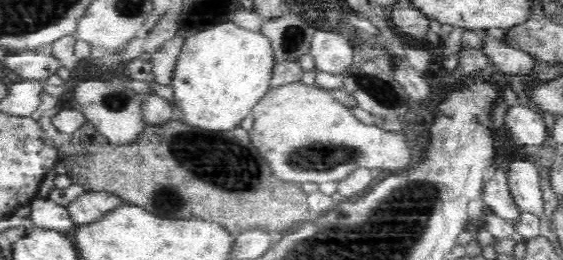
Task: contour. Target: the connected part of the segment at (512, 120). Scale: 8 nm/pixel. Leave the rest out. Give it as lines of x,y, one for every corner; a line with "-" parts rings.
512,106
507,110
504,128
509,130
509,140
517,146
543,146
547,138
547,130
543,117
525,106

